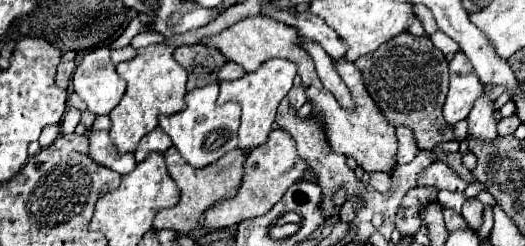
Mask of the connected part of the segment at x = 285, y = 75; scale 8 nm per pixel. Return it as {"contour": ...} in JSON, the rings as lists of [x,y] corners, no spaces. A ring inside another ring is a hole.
{"contour":[[[275,58],[275,60],[267,60],[267,64],[263,64],[257,72],[245,74],[243,78],[233,80],[233,82],[219,84],[221,92],[219,92],[217,104],[237,102],[237,104],[241,104],[241,110],[243,110],[241,112],[241,126],[239,126],[239,148],[253,150],[253,148],[261,146],[263,142],[267,142],[267,134],[271,132],[273,122],[275,122],[277,106],[291,90],[295,76],[297,76],[297,68],[293,62]]]}

